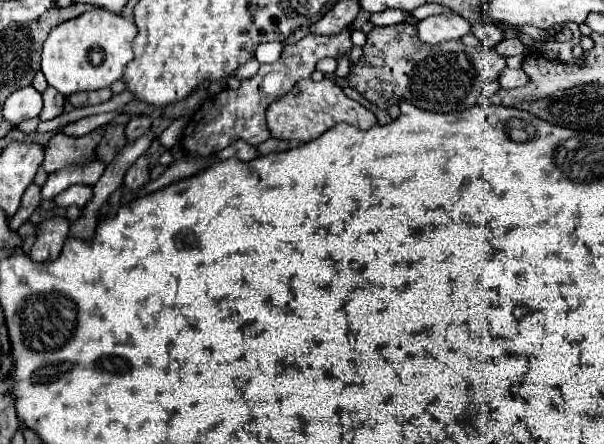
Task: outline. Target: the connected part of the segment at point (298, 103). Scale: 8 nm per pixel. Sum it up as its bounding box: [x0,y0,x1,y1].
[267,77,377,143]

